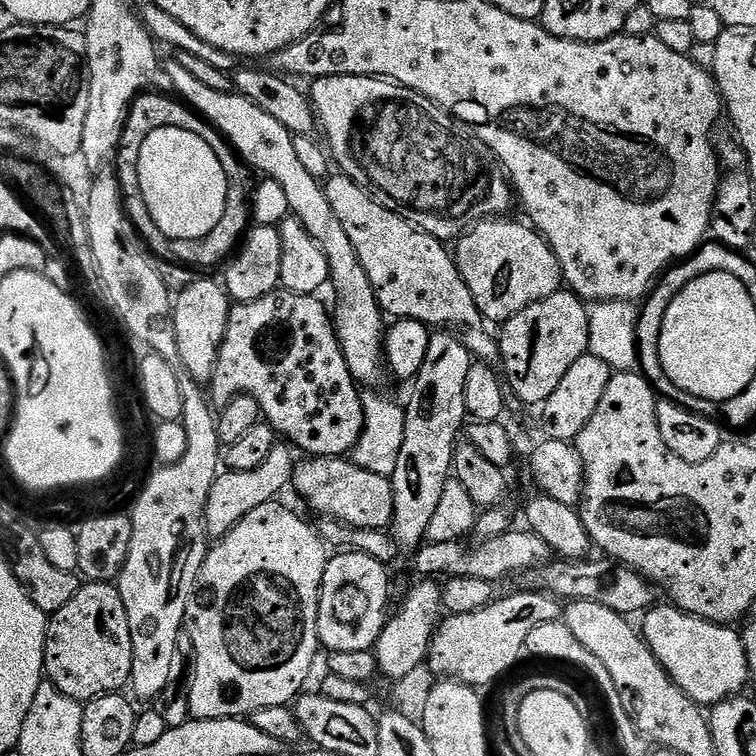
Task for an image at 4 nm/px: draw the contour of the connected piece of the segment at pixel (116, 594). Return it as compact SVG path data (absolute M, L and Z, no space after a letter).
M85 583L62 610L51 613L44 643L44 674L47 683L66 694L66 698L81 702L110 696L129 687L132 639L126 606L115 583Z

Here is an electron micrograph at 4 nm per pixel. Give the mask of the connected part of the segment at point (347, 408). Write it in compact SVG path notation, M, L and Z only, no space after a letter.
M277 290L254 302L233 303L228 313L226 334L216 359L210 387L210 403L213 409L224 408L235 396L241 394L254 398L260 407L261 417L270 427L289 445L295 446L301 453L308 452L304 454L312 458L347 457L355 448L364 429L361 389L346 366L333 317L316 296Z

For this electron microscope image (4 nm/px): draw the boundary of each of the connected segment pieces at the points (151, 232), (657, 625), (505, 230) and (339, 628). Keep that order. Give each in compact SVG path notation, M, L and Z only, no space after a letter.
M228 143L224 148L224 164L222 166L222 170L228 168L228 172L232 172L232 200L226 200L228 216L222 214L222 222L218 222L218 226L214 226L214 230L210 230L210 234L206 234L200 240L171 240L166 234L162 234L162 230L158 230L158 226L142 198L142 190L139 187L136 187L133 192L123 190L124 209L128 215L128 221L136 228L147 251L161 261L171 261L173 264L185 265L193 270L212 268L215 264L220 263L223 265L237 251L242 237L250 227L250 200L244 196L244 184L254 184L254 176L244 176L244 167L240 157Z
M653 606L643 613L642 619L644 619L644 628L642 624L642 635L648 644L649 650L658 658L660 665L668 671L668 676L671 680L673 680L673 682L676 683L678 687L695 702L695 704L701 706L715 706L722 703L723 700L730 700L734 696L741 695L741 693L745 691L744 683L749 683L750 680L748 674L748 659L744 653L744 642L741 633L737 631L735 627L725 626L723 624L714 624L710 620L705 620L702 616L692 616L689 612L682 612L675 606L667 606L668 608L660 607L661 606Z
M512 218L481 220L459 237L455 245L456 268L485 321L509 320L526 310L526 306L561 291L560 263L552 247L535 228L524 224L515 224Z
M344 550L336 555L329 559L320 587L316 627L318 638L321 645L325 649L328 648L329 653L346 650L367 652L375 649L376 640L382 634L386 617L390 612L387 572L389 569L365 552Z

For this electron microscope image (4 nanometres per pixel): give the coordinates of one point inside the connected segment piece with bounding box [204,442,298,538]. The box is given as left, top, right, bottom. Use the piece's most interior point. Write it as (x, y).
(233, 494)

